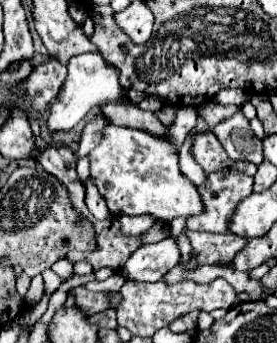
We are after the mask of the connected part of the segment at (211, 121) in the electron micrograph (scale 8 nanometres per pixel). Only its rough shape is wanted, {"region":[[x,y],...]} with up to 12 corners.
{"region":[[200,106],[200,116],[210,130],[242,106]]}

